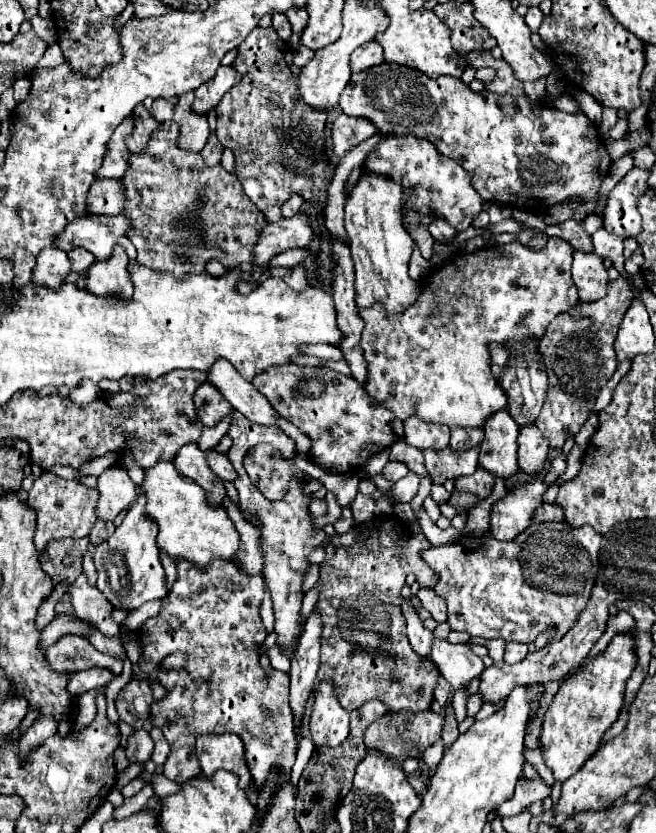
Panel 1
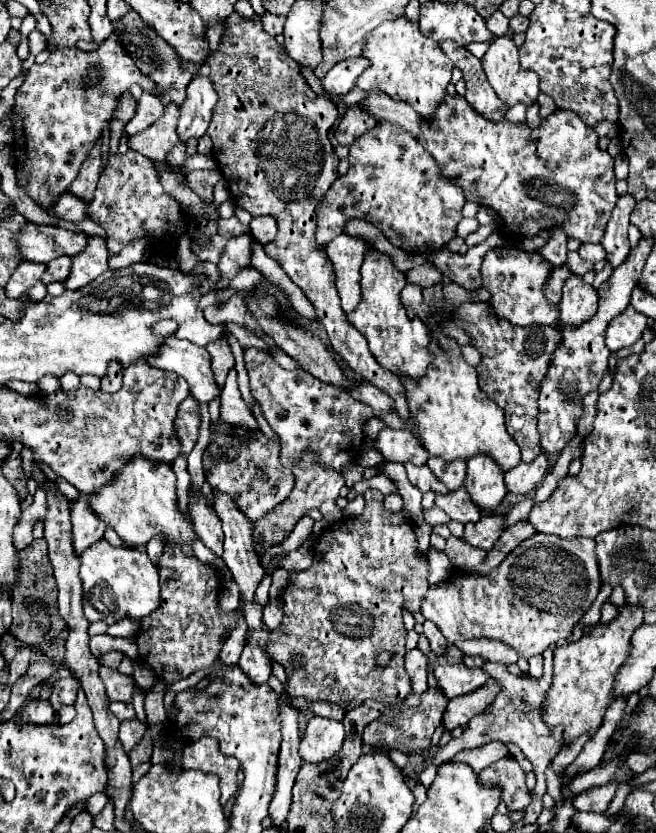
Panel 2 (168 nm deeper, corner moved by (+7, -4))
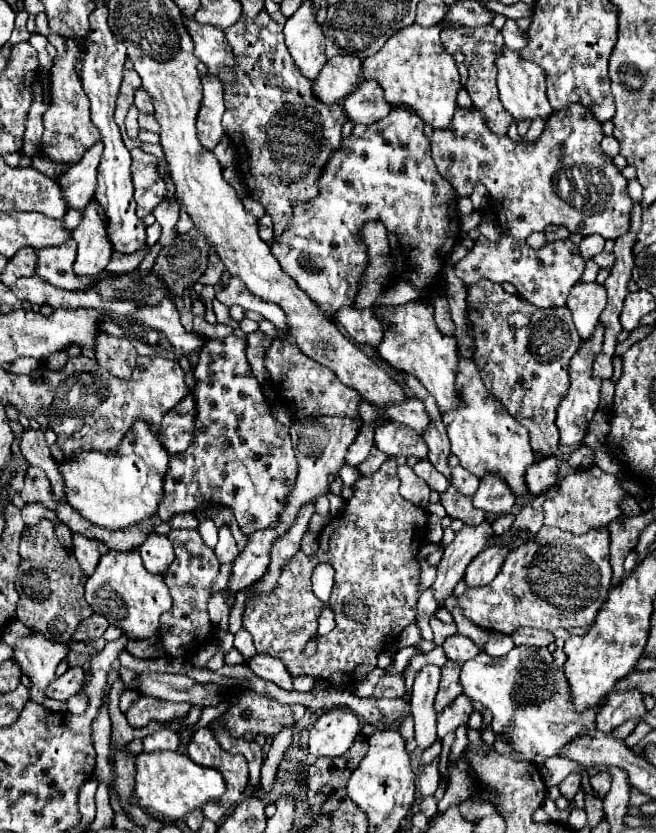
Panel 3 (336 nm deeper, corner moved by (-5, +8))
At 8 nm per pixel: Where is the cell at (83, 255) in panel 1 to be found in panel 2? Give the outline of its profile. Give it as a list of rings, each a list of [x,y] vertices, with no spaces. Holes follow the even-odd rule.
[[[62,256],[60,259],[52,259],[52,263],[46,265],[48,271],[44,273],[44,283],[52,283],[52,281],[66,281],[70,275],[70,267],[72,267],[72,257]]]

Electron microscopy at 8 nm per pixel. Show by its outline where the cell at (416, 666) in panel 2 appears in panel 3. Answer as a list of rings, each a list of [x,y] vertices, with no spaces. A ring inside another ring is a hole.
[[[426,665],[416,675],[416,681],[410,693],[410,707],[414,717],[414,739],[422,751],[436,741],[434,695],[438,691],[438,681],[440,681],[440,667]]]

